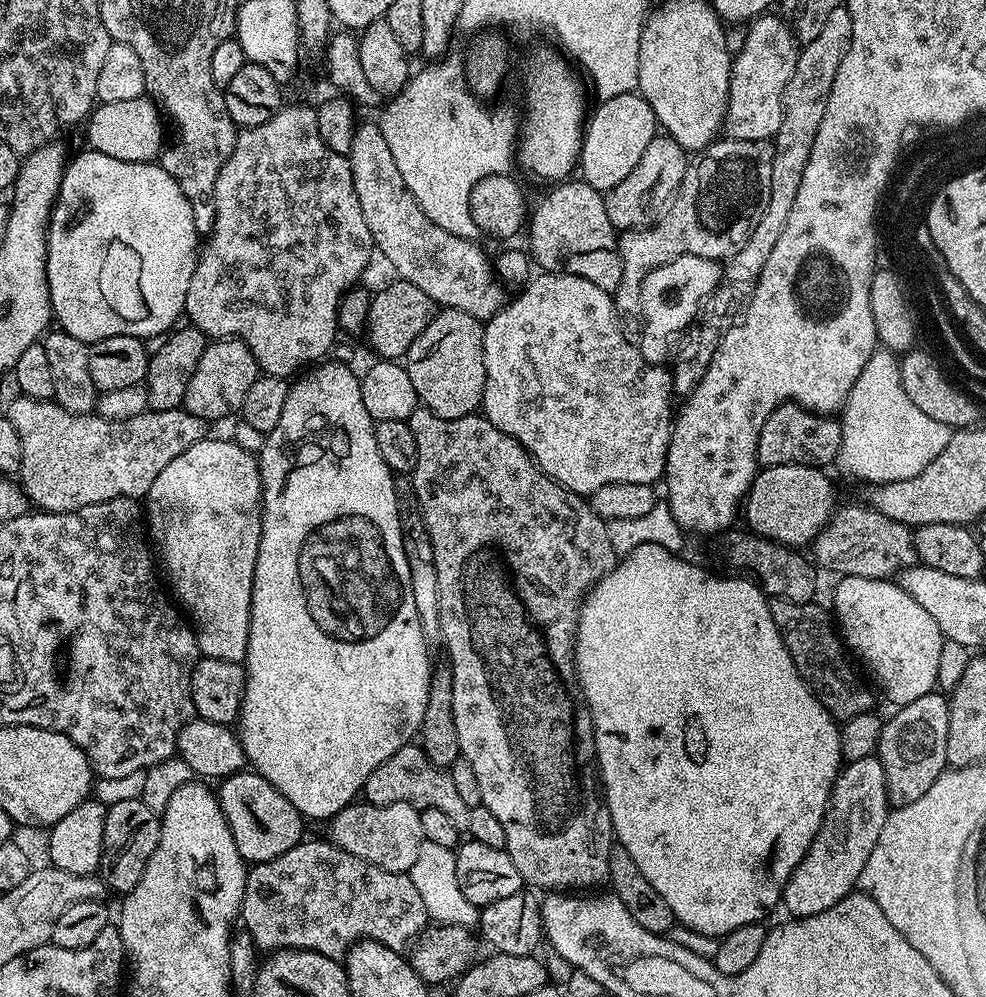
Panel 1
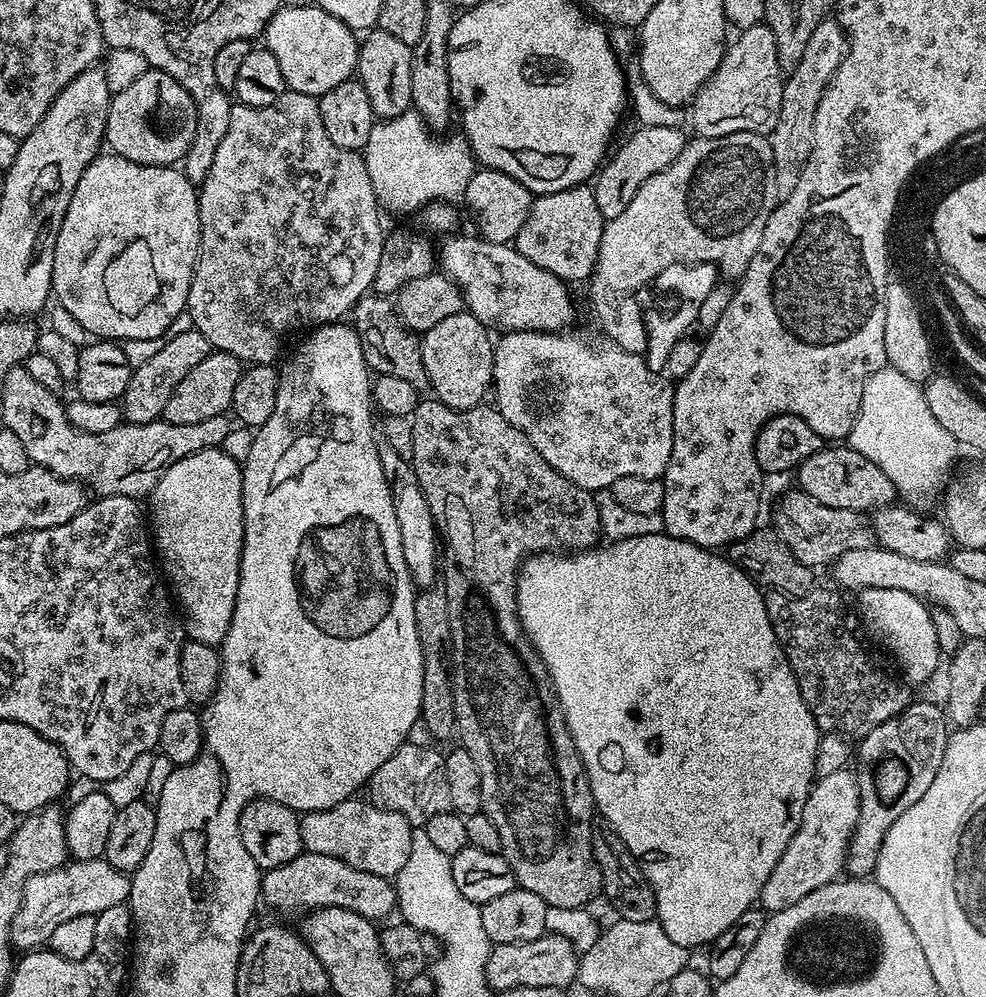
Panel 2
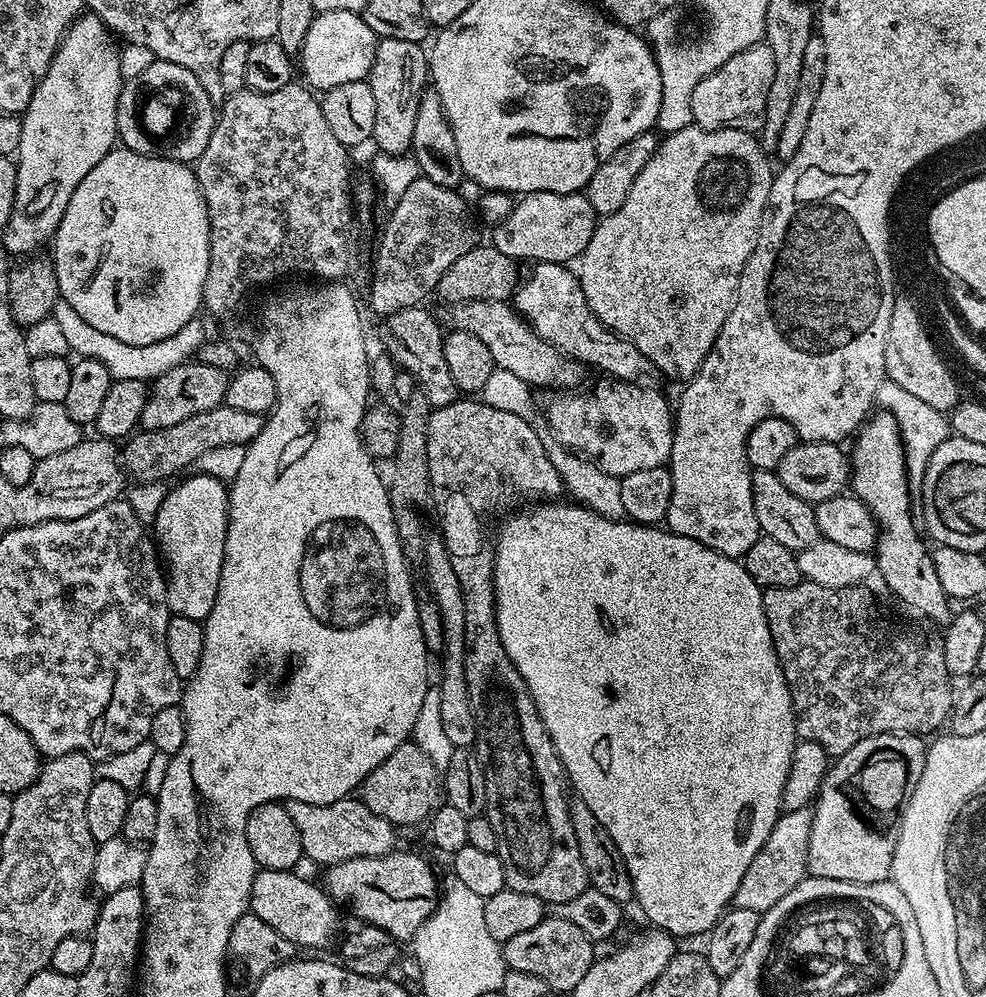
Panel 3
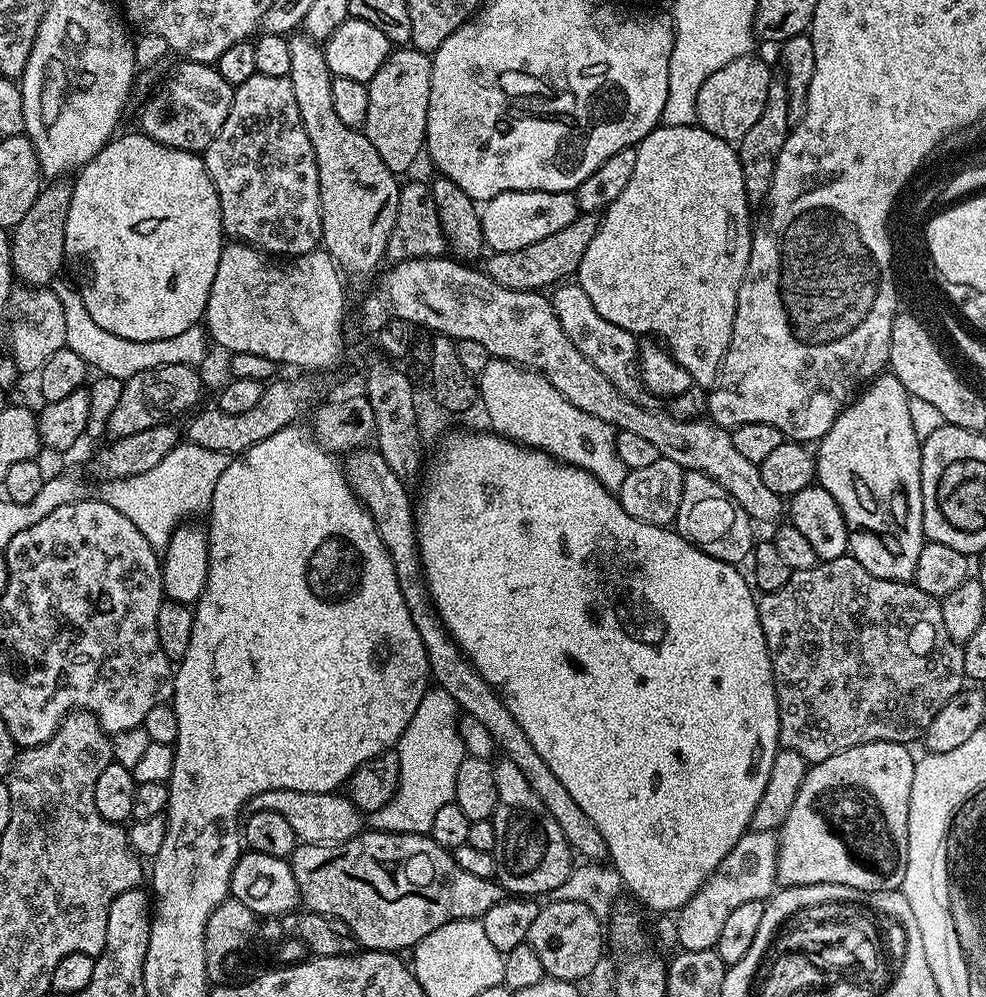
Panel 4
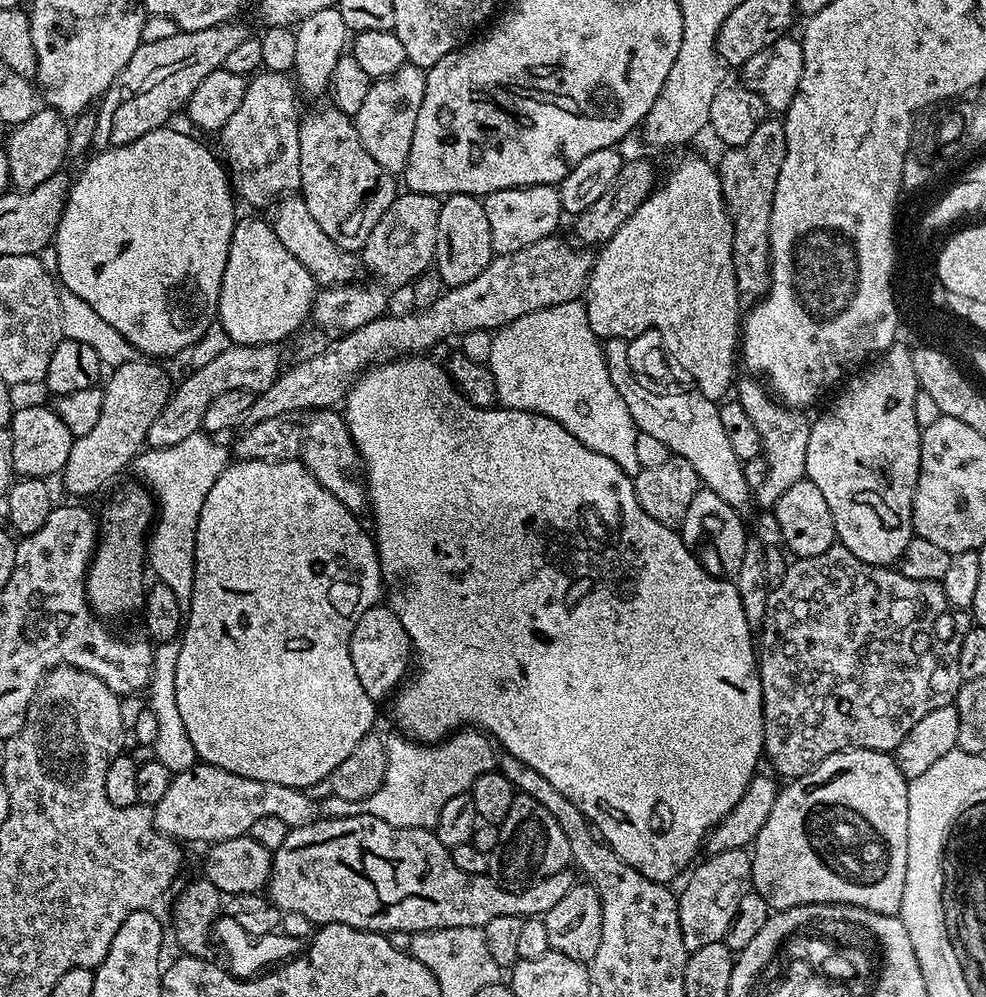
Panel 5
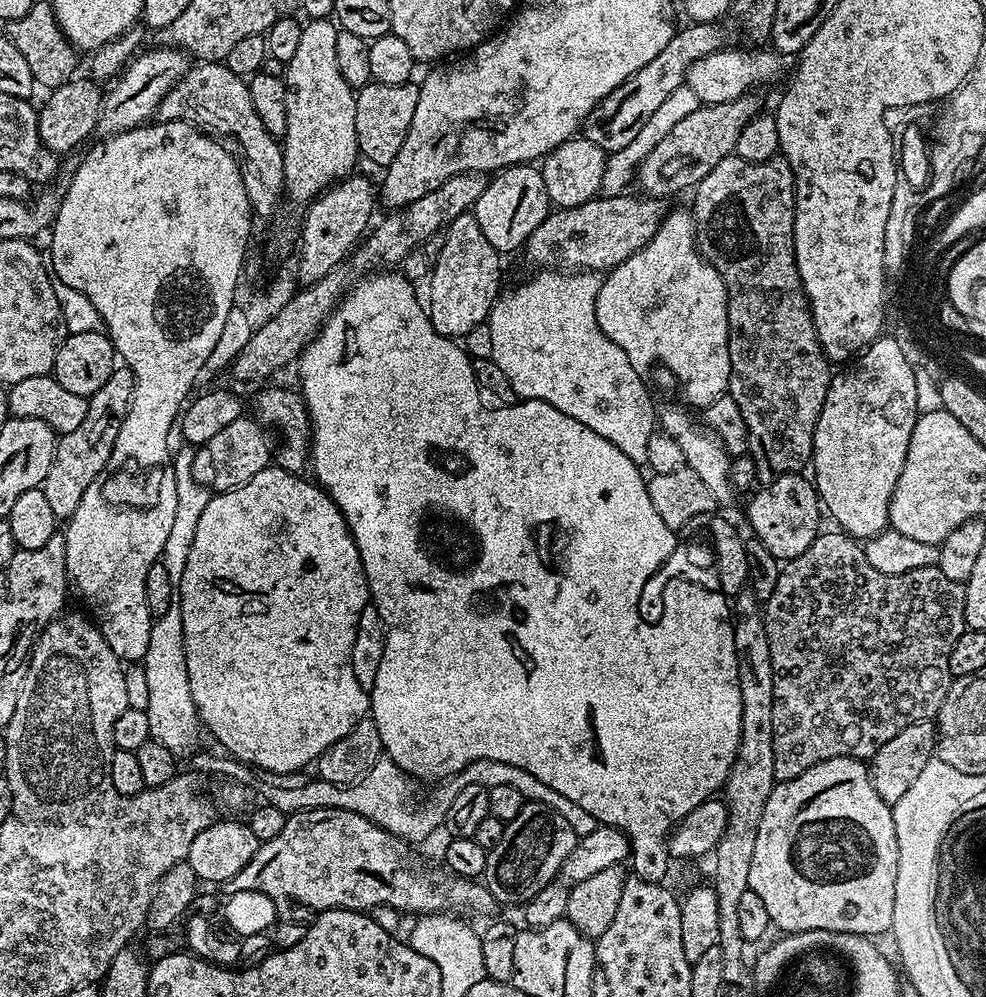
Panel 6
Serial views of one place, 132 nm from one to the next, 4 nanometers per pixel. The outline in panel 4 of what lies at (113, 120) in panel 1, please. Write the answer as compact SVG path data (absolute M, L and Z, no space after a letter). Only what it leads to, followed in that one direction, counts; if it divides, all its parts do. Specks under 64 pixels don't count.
M181 61L168 82L143 106L139 129L163 145L201 153L226 122L234 92L235 87L213 65Z

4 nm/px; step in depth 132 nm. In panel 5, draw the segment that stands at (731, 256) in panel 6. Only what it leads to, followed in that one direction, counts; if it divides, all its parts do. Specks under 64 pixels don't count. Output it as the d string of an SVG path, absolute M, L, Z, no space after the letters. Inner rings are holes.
M766 118L750 134L750 142L742 146L723 149L724 157L718 163L720 185L725 202L732 214L732 249L734 250L734 274L741 297L759 298L768 290L768 279L772 277L770 262L770 210L774 206L774 186L778 182L778 170L782 170L782 158L786 158L786 130L780 118ZM759 379L744 380L735 385L734 396L740 401L742 410L750 417L750 422L758 429L760 451L766 462L766 478L762 478L762 486L754 489L754 500L760 510L775 509L778 498L794 486L794 482L805 479L806 446L810 442L812 420L804 417L805 413L798 408L789 408L781 402Z

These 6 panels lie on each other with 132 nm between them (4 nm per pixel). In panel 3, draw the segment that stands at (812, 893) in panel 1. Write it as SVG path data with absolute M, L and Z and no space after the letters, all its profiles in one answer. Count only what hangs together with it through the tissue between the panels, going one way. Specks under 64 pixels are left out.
M808 808L784 812L776 819L774 830L770 830L770 836L766 838L762 850L758 850L758 854L752 859L746 874L742 874L742 882L732 898L735 907L762 913L770 910L774 902L790 894L790 890L794 890L794 886L806 875L811 825L812 814Z

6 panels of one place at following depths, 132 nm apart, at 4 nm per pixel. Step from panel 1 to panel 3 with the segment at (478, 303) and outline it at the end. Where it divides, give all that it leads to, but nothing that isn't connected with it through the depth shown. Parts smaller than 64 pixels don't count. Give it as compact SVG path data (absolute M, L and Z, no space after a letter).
M536 264L533 269L516 285L514 293L514 307L525 322L565 356L579 360L589 369L597 368L616 382L639 381L646 369L644 356L638 346L623 340L617 332L611 332L594 315L586 302L586 294L582 294L579 275L563 264Z

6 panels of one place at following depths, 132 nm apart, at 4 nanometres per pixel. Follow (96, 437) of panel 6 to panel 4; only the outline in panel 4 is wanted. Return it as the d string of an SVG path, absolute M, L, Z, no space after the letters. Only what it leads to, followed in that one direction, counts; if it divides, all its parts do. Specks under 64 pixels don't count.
M179 364L158 366L154 370L142 370L142 374L134 374L134 378L124 381L122 398L118 401L114 414L110 414L108 432L116 438L138 434L176 418L172 416L180 416L188 411L191 413L204 392L204 384L198 373L196 368Z

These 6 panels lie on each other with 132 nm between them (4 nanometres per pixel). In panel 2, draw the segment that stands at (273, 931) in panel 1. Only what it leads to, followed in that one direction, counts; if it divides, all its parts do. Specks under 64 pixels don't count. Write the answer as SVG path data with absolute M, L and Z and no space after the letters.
M302 851L286 866L274 866L260 877L260 895L263 903L280 912L307 914L317 908L345 908L362 914L367 920L380 922L383 916L397 911L396 890L387 876L370 874L366 870L354 870L330 854L314 854Z

